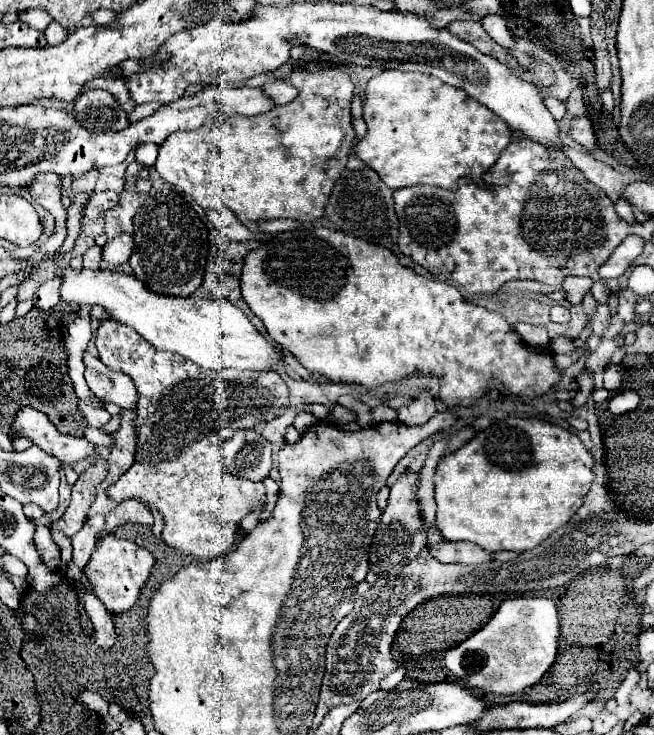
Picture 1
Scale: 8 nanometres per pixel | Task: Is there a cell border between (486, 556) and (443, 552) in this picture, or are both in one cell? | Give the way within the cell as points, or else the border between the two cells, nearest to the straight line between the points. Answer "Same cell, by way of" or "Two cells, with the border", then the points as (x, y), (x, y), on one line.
Same cell, by way of (469, 558)

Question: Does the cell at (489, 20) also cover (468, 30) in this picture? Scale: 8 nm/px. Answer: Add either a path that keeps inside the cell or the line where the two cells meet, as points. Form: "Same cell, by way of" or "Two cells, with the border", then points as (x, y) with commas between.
Two cells, with the border (479, 22), (484, 31), (498, 45), (501, 45), (505, 50), (509, 50)

